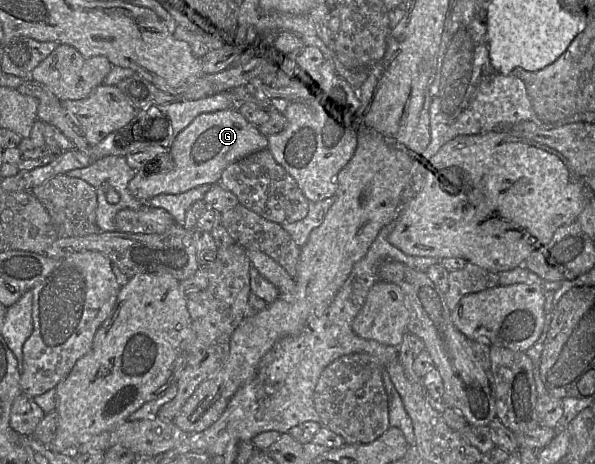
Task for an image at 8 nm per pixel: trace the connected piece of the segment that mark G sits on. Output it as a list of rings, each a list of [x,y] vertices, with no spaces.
[[[225,109],[198,115],[182,130],[170,149],[173,169],[164,170],[164,159],[159,159],[152,170],[137,171],[129,183],[131,194],[141,202],[149,202],[160,194],[181,194],[201,185],[220,184],[224,169],[231,163],[268,149],[268,138],[259,128],[249,123],[238,109]]]

